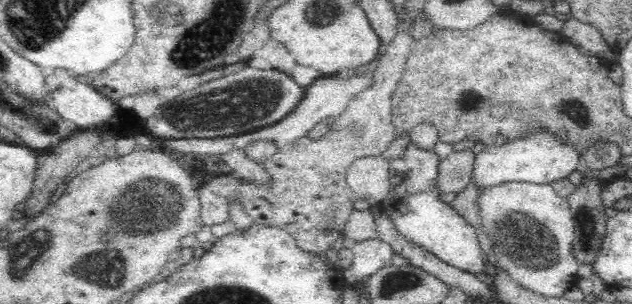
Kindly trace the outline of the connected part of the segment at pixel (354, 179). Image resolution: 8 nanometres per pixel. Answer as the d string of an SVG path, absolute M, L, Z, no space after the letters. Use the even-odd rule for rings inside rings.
M369 156L359 158L353 161L346 171L347 184L351 186L353 192L357 194L357 199L366 200L369 205L379 205L380 201L388 194L391 187L391 169L388 167L388 161L381 156Z

